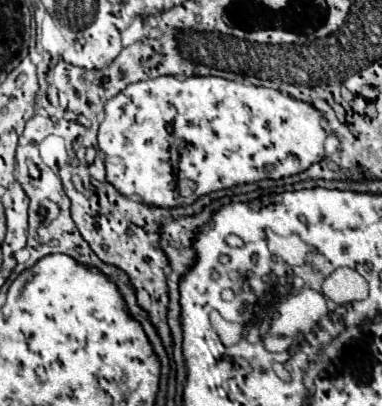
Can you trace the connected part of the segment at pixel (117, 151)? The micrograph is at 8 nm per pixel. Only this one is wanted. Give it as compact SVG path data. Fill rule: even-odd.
M162 75L156 79L148 79L148 81L138 81L128 85L124 91L120 91L118 95L114 95L110 101L106 101L104 105L104 119L100 121L100 129L98 129L98 147L100 151L106 155L106 181L112 183L120 195L132 197L138 195L142 199L142 203L150 205L150 207L184 207L184 205L192 205L198 197L208 195L212 191L220 191L220 189L230 189L234 185L244 185L244 183L256 183L262 179L282 179L282 177L290 177L290 175L298 175L302 171L306 171L312 163L318 163L318 159L324 159L324 139L330 135L324 125L326 117L322 111L318 111L316 107L312 107L306 101L298 101L290 95L282 95L280 91L268 89L268 87L254 87L254 85L240 85L222 77L186 77L186 79L176 79L172 75ZM182 181L194 181L196 183L196 191L192 195L182 195L180 193L180 183Z

